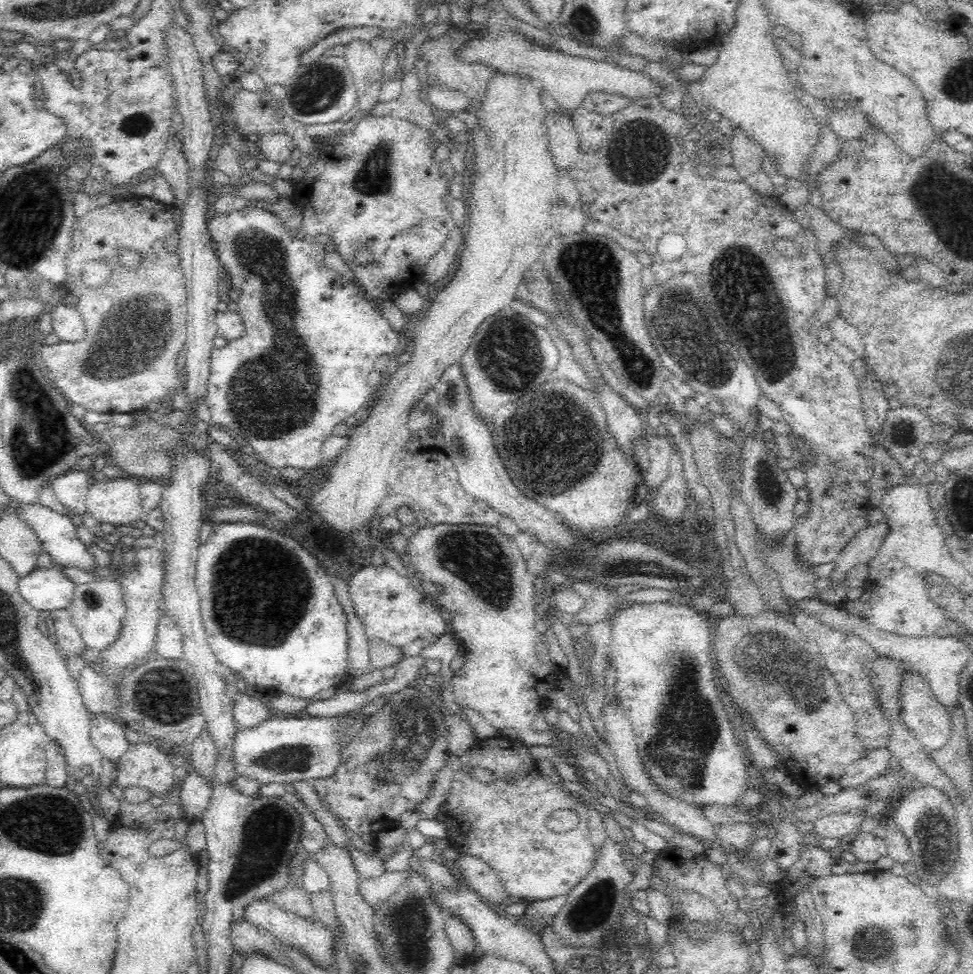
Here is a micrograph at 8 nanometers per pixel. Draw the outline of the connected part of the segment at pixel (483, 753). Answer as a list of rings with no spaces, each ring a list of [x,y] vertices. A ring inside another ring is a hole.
[[[506,736],[478,740],[470,750],[459,756],[464,771],[453,782],[453,791],[447,794],[448,811],[445,812],[447,840],[459,853],[477,857],[496,870],[499,882],[515,901],[537,901],[568,895],[592,870],[597,850],[591,840],[589,812],[583,803],[563,791],[560,786],[540,776],[536,761],[521,741]],[[482,767],[491,770],[497,779],[493,783],[480,783],[471,777],[468,769]],[[515,776],[515,783],[508,778]],[[556,810],[575,810],[580,818],[572,831],[556,833],[547,829],[547,820]]]

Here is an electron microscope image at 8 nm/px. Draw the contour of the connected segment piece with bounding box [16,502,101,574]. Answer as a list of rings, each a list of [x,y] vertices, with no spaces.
[[[39,502],[20,504],[20,508],[16,508],[16,513],[22,521],[26,521],[26,524],[34,529],[34,533],[38,535],[38,541],[42,543],[42,548],[48,552],[57,566],[76,566],[89,574],[101,568],[97,566],[95,561],[95,550],[87,550],[87,546],[78,539],[72,520],[66,515],[62,515],[47,506],[42,506]]]

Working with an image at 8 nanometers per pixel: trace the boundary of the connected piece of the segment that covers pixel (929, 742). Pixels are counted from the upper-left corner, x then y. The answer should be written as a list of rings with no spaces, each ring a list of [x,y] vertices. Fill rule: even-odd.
[[[916,672],[912,676],[908,674],[907,679],[909,681],[901,684],[901,711],[899,714],[901,721],[926,750],[938,750],[950,740],[952,730],[950,710],[938,703],[928,681],[921,673]]]

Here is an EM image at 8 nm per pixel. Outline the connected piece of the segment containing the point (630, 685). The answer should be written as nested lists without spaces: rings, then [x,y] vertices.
[[[624,600],[618,604],[610,620],[608,651],[616,669],[618,706],[632,725],[639,757],[650,778],[660,790],[692,807],[714,804],[738,807],[739,799],[753,782],[746,774],[738,727],[730,724],[714,684],[716,668],[712,652],[712,619],[689,605],[672,601],[638,604],[633,600]]]

